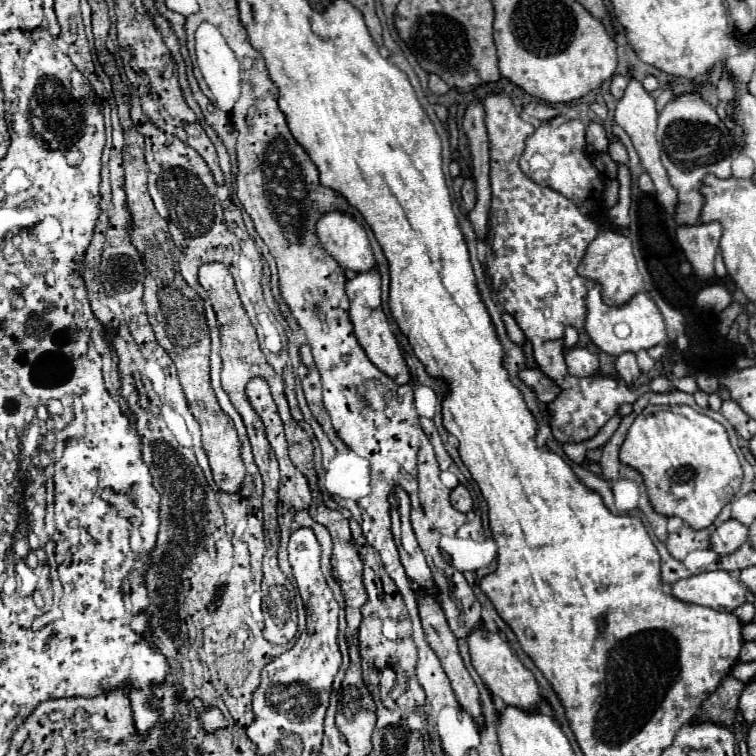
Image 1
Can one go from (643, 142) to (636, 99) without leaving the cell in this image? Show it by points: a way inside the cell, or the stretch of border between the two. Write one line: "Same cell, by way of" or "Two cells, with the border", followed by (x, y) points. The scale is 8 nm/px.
Same cell, by way of (631, 121)

